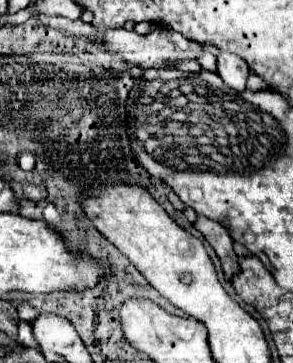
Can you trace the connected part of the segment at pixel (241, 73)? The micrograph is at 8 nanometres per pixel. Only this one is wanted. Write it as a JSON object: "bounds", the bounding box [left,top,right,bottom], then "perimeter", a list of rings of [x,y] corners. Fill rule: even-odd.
{"bounds":[218,54,250,92],"perimeter":[[[218,54],[218,76],[226,86],[242,92],[246,88],[246,78],[250,76],[248,64],[236,54]]]}

